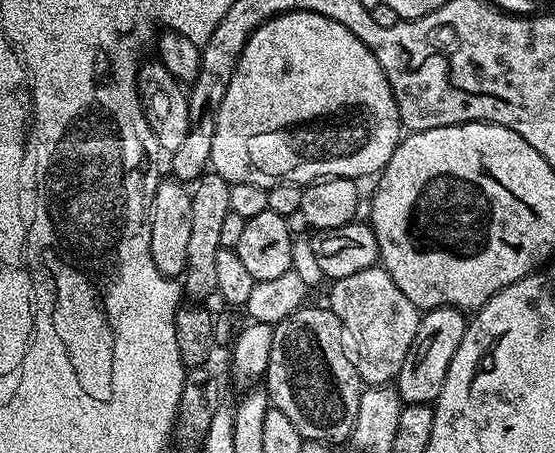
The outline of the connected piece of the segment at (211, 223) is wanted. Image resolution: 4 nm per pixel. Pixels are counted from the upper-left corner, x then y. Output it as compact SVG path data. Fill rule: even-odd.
M209 169L205 174L198 177L191 187L191 237L187 244L187 265L185 266L185 274L183 276L183 291L186 296L189 295L190 300L205 301L205 298L210 294L211 296L216 292L215 285L215 253L221 247L219 241L221 226L223 221L227 218L227 213L231 211L231 193L229 192L230 183L223 177L219 177L217 172Z

